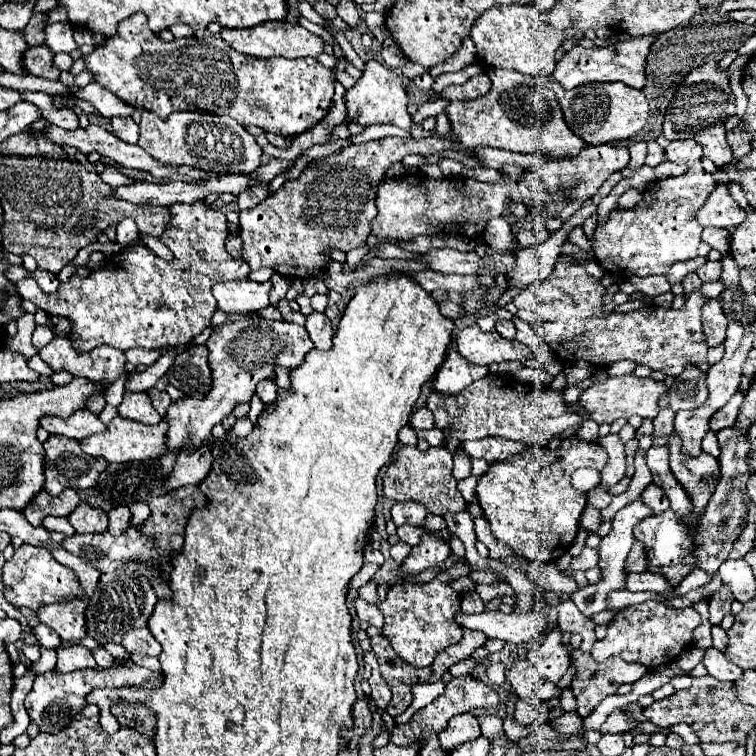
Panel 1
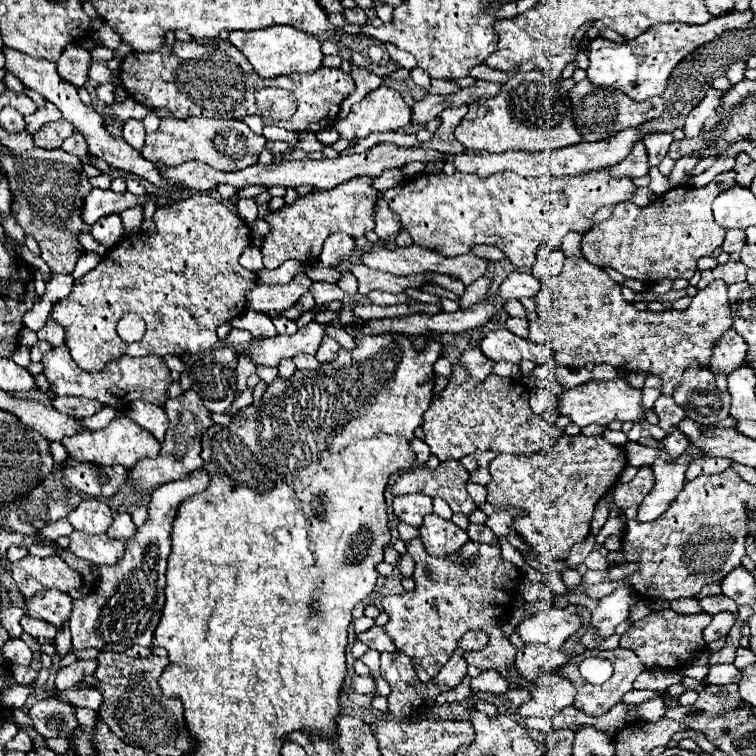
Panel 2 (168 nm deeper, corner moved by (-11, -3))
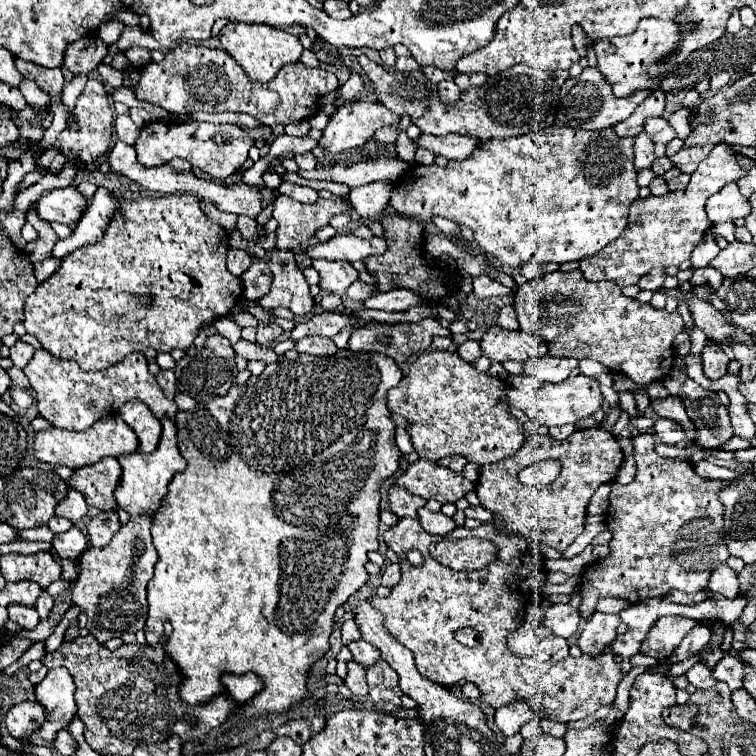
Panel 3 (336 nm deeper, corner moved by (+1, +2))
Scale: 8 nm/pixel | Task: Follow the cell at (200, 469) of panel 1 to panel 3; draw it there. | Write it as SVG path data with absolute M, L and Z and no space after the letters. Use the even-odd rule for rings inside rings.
M132 517L122 525L106 547L88 549L80 559L80 575L72 587L72 601L84 607L88 615L88 631L106 643L122 633L136 633L146 625L146 585L152 579L158 553L150 537L148 517Z

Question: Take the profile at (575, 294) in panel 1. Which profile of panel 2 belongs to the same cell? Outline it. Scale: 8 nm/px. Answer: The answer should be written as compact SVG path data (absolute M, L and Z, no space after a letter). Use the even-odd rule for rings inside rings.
M566 258L562 272L542 282L542 290L536 296L538 320L530 322L528 340L532 340L534 344L550 344L554 350L554 358L560 366L582 368L586 364L610 364L618 370L656 374L664 382L662 392L668 396L680 384L682 372L692 364L692 360L708 368L714 342L720 338L720 334L724 334L730 328L732 316L730 316L726 288L728 288L726 282L714 280L706 288L698 290L696 296L692 298L692 304L682 312L636 310L630 302L622 298L620 284L616 284L604 270L590 264L586 258Z

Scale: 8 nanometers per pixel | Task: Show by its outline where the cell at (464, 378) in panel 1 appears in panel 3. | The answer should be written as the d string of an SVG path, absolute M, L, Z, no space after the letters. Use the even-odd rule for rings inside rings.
M472 339L464 341L464 343L458 347L458 353L460 353L460 357L462 357L464 361L468 361L468 363L476 361L476 359L482 355L478 341L472 341Z

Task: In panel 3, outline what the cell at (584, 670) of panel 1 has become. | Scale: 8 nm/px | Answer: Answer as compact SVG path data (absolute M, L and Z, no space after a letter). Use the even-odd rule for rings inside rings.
M404 517L382 535L386 547L400 557L402 581L392 587L386 599L370 597L370 603L382 611L390 635L414 653L418 671L426 679L446 687L462 679L474 683L480 689L480 701L492 709L500 709L514 701L528 701L536 707L538 719L570 723L592 715L602 705L612 705L616 687L624 677L620 663L614 661L612 649L606 649L598 659L582 655L580 659L570 657L560 663L544 663L526 655L516 655L506 645L508 635L520 627L518 611L526 613L526 595L540 591L546 583L548 571L544 567L544 555L532 547L534 541L498 533L492 521L476 529L456 527L450 533L450 539L460 537L482 537L496 543L498 559L482 571L452 571L430 557L430 543L442 537L426 533L418 519ZM410 549L422 553L424 561L420 567L408 563L406 551ZM464 627L480 633L480 643L476 647L464 647L454 639L454 633Z

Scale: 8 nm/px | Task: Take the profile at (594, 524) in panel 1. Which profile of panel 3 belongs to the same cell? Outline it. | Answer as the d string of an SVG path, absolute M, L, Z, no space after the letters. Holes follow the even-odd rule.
M610 483L602 485L594 493L594 497L592 497L590 505L588 505L588 515L602 515L602 513L606 513L606 509L608 509L608 495L610 495Z

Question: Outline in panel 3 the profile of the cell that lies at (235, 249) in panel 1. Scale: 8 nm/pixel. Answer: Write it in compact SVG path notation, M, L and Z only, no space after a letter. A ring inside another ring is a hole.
M234 247L228 249L228 271L234 273L236 277L242 277L242 273L248 271L250 263L252 263L252 259L250 259L250 255L246 251L234 249Z

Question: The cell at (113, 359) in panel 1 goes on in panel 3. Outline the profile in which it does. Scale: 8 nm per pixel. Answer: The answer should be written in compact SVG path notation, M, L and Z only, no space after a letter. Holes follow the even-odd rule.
M38 349L32 357L32 361L24 367L24 373L30 381L30 387L36 395L38 415L52 423L52 427L68 429L68 431L84 431L90 429L98 419L118 413L118 409L138 399L152 411L154 417L174 419L178 413L178 407L174 401L170 401L160 385L156 383L156 377L148 371L148 361L142 353L128 355L120 365L112 365L104 371L84 371L78 367L72 359L56 359L44 349Z

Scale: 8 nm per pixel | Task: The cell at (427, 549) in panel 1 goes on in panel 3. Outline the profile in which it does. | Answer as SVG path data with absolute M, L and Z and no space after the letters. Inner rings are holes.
M422 507L418 511L418 519L420 519L422 527L428 533L432 533L432 535L446 535L452 529L456 529L456 523L450 517L446 517L442 511L440 513L432 513L432 511L428 511L428 509Z

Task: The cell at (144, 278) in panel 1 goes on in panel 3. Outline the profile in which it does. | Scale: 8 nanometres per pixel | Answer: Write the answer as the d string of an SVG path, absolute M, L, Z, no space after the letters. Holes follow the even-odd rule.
M196 195L138 197L138 199L132 199L132 201L120 201L118 199L118 207L116 207L108 227L104 229L102 239L96 241L96 243L84 245L84 247L72 251L70 255L66 255L60 261L60 267L54 271L54 275L50 279L46 279L44 283L40 283L38 289L26 299L24 327L30 335L34 335L40 341L42 349L46 349L48 353L62 357L62 359L74 359L86 371L108 369L108 367L120 363L126 355L130 355L134 351L144 351L146 347L152 347L152 349L164 351L164 353L170 353L176 347L188 349L194 343L202 325L212 323L214 319L226 317L242 297L242 281L226 269L226 251L228 251L228 233L204 215L204 211L200 209L200 199Z

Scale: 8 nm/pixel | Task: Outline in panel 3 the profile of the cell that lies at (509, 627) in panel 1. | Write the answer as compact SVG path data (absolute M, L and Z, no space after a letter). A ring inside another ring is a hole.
M552 605L550 609L546 609L546 617L544 617L544 625L560 635L560 637L572 637L578 631L578 623L580 623L580 613L578 609L574 609L572 605Z

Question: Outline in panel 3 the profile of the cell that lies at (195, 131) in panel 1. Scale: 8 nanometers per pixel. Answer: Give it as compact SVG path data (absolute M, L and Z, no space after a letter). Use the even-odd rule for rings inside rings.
M154 121L140 131L138 141L134 143L138 161L146 167L158 167L162 163L168 163L170 159L180 157L180 159L186 159L190 165L210 173L214 179L224 179L234 171L238 171L248 159L248 149L252 145L254 145L254 139L242 127L230 125L230 123L214 125L204 121L192 121L186 125Z

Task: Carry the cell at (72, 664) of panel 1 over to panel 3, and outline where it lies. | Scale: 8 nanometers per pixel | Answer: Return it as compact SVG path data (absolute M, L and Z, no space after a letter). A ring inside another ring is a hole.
M66 669L48 671L46 679L36 687L38 703L46 711L46 721L40 729L42 737L52 743L58 731L68 729L72 719L76 717L74 703L74 681Z

